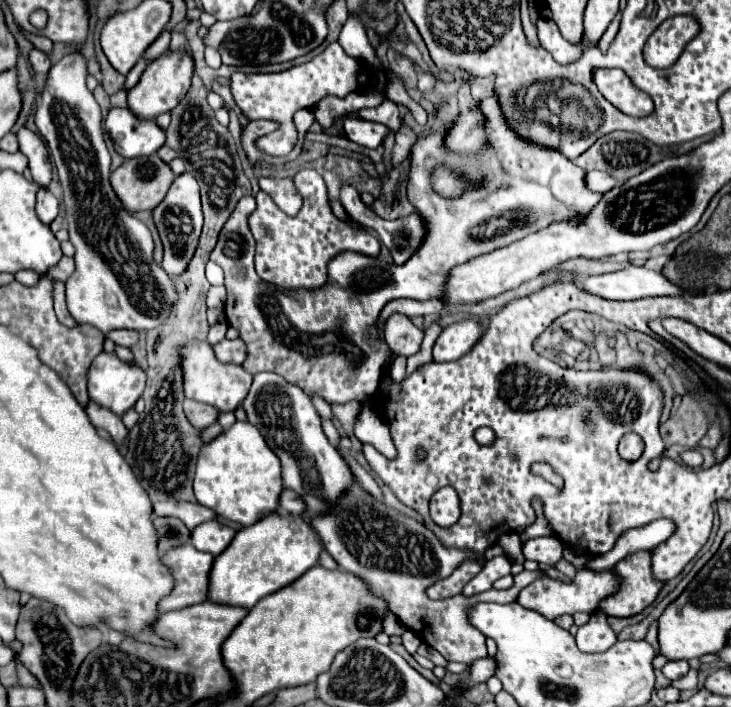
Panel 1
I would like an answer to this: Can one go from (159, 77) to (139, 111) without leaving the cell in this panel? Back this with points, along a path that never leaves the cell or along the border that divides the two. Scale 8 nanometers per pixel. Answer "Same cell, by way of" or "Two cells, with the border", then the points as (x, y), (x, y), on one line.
Same cell, by way of (157, 94)

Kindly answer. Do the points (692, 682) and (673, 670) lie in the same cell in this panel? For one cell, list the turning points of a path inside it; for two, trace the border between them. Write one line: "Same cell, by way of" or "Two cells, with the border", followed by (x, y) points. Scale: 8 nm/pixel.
Two cells, with the border (672, 681), (676, 681), (680, 678), (683, 678), (691, 670)

